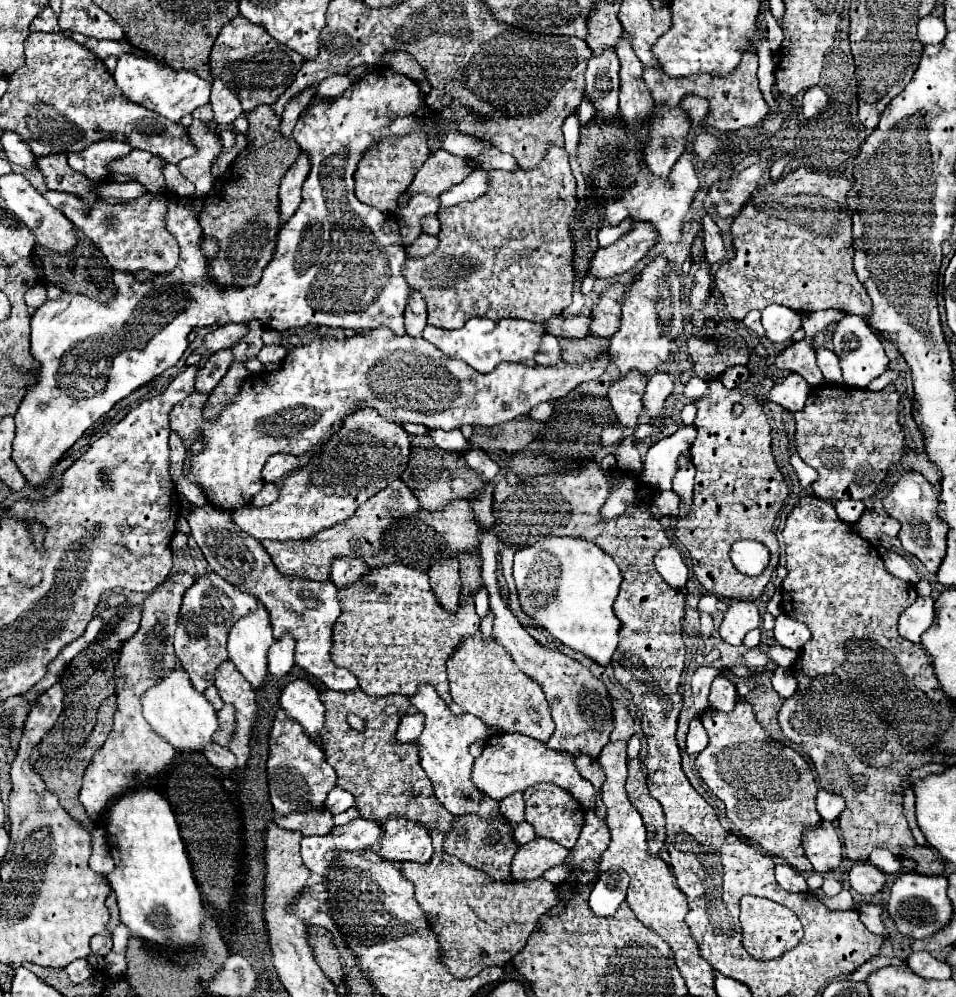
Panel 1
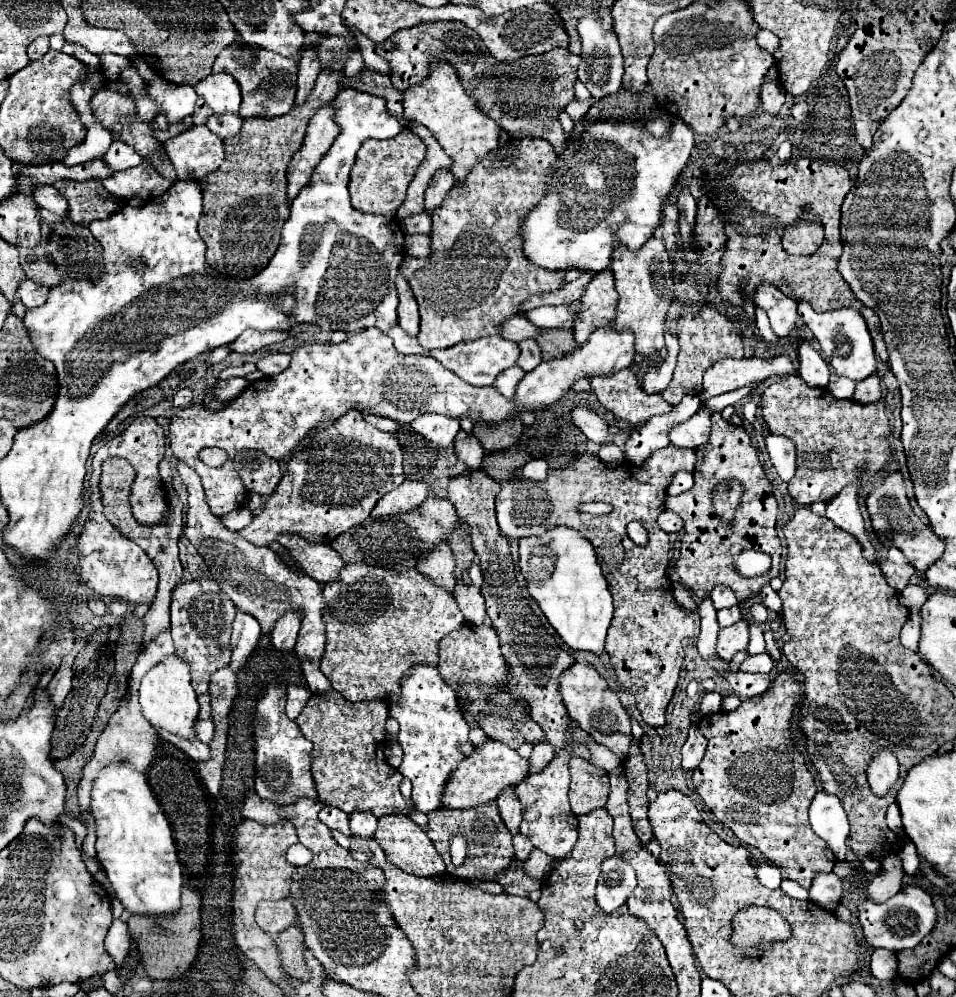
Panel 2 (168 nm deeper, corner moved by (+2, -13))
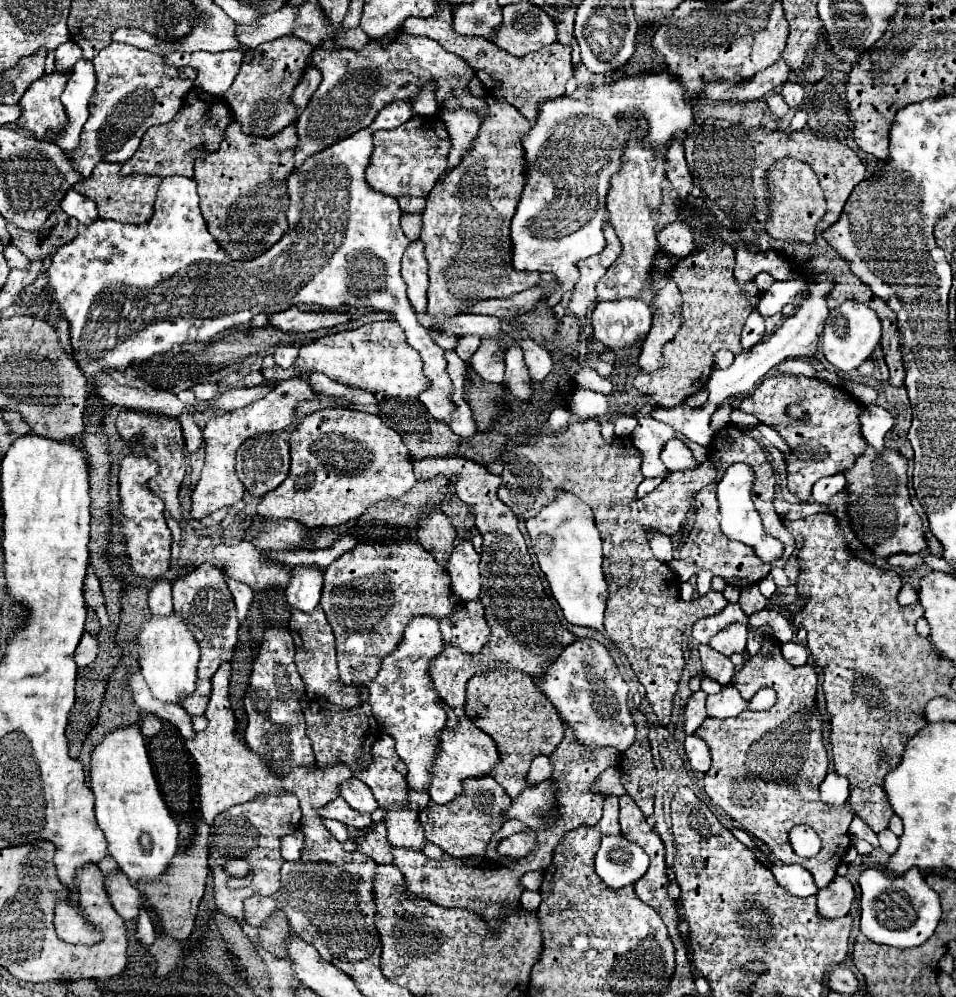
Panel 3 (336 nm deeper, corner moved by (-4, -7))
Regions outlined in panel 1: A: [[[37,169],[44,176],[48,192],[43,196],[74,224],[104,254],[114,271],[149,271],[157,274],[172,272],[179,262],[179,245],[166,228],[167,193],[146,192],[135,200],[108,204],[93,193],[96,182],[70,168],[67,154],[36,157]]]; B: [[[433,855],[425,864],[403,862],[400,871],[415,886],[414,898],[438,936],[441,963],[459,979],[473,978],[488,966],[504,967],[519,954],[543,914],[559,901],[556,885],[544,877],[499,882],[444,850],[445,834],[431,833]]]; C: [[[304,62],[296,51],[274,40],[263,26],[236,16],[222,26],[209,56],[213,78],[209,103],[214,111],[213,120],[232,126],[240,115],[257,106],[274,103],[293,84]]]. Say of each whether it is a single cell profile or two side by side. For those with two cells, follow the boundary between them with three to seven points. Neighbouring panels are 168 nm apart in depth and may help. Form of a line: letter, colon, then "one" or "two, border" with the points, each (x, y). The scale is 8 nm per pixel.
A: two, border (49, 189), (68, 191), (71, 194), (76, 194), (85, 202), (92, 202), (96, 199)
B: one
C: two, border (213, 79), (218, 78), (235, 94), (244, 113)

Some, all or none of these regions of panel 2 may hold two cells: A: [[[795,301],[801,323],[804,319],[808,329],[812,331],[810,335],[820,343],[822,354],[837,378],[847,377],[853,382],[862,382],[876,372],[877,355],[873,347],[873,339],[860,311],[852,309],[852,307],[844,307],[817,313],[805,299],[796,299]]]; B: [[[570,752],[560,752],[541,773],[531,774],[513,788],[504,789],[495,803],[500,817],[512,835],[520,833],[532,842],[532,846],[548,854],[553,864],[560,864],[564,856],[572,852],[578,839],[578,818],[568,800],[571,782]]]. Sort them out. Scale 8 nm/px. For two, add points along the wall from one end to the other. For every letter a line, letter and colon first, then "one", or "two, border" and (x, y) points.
A: one
B: two, border (514, 787), (515, 795), (521, 805), (519, 832)

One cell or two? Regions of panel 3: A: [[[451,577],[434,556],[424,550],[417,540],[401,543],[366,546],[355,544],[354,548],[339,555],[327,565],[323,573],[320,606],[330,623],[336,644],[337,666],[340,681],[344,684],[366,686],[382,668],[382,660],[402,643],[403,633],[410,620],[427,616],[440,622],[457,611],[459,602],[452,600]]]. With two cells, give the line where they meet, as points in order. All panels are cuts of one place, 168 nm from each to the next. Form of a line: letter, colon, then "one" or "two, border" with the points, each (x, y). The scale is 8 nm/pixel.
A: one

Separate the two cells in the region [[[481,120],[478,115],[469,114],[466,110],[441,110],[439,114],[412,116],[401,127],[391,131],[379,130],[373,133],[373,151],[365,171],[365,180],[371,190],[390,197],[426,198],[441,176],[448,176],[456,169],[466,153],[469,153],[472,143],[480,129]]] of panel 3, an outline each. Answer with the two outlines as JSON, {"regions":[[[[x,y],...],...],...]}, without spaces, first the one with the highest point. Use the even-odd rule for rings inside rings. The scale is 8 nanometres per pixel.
{"regions":[[[[441,110],[441,119],[446,128],[450,147],[447,152],[447,166],[443,176],[448,176],[456,169],[466,153],[469,153],[472,143],[480,129],[481,120],[478,115],[469,114],[466,110]]],[[[441,114],[412,116],[401,127],[373,133],[373,151],[365,171],[365,180],[371,190],[390,197],[426,198],[447,166],[449,138]]]]}

